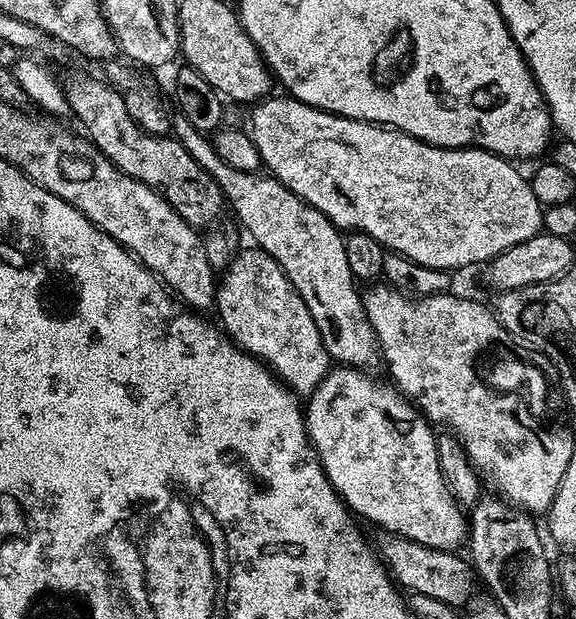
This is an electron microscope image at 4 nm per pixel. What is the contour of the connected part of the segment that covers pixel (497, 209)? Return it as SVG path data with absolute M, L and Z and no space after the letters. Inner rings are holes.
M271 94L257 101L249 109L251 112L248 131L252 142L260 154L265 171L284 186L288 186L288 190L292 190L292 194L296 194L304 202L308 202L313 208L320 210L320 214L327 216L335 228L368 234L376 243L381 244L383 249L398 252L404 258L425 268L439 270L470 268L473 264L485 265L504 250L539 235L543 231L543 205L538 203L536 194L531 188L531 181L526 176L522 177L510 165L513 163L507 157L498 156L495 152L486 152L483 148L441 148L435 144L418 140L415 136L409 136L407 132L402 132L398 128L391 128L384 124L369 124L366 120L353 120L347 116L337 116L334 112L325 112L308 106L304 102L295 100L289 94L281 95Z

